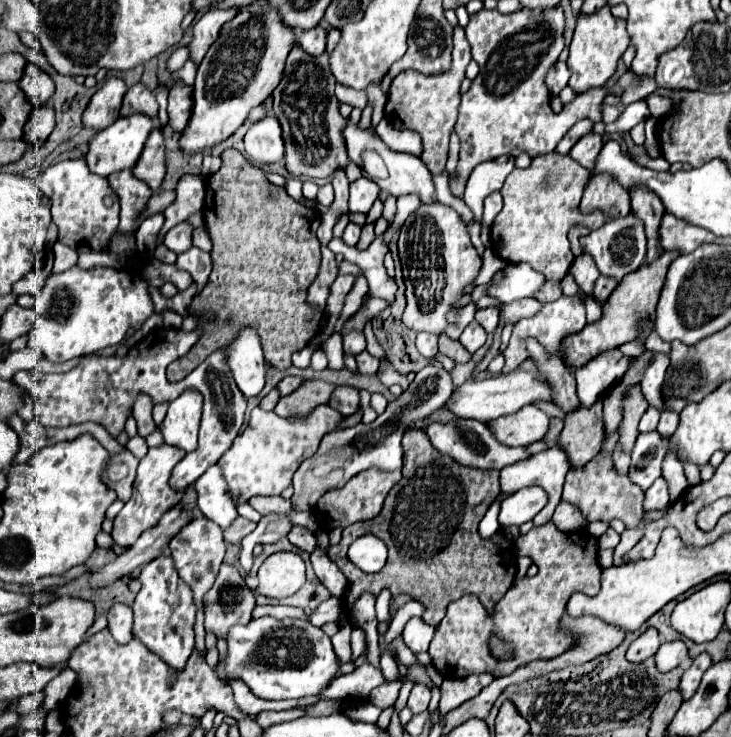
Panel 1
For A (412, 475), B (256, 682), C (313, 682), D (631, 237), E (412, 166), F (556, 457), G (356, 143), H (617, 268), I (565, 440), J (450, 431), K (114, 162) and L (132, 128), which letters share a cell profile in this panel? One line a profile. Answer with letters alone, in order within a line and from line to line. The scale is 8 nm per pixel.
A
B C
D H
E G
F
I
J
K L

